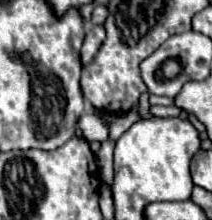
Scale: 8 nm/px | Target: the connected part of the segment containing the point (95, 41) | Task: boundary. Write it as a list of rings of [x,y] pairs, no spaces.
[[[89,24],[87,34],[85,34],[85,42],[83,42],[83,48],[81,48],[81,62],[83,64],[89,64],[95,58],[103,40],[105,40],[105,28],[97,26],[97,24]]]

